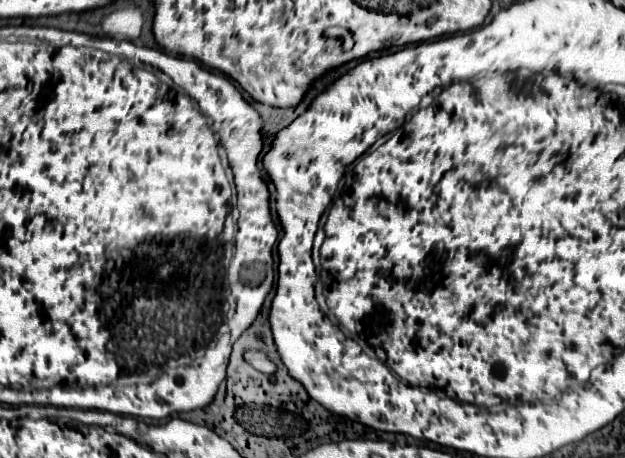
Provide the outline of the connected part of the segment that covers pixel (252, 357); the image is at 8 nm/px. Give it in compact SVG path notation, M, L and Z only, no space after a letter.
M250 349L244 353L244 359L260 373L264 375L274 375L276 373L276 365L270 361L270 357L264 353L264 351L256 351L256 349Z

